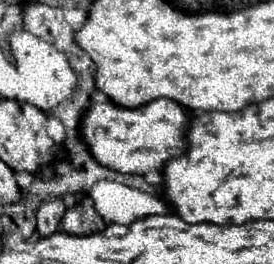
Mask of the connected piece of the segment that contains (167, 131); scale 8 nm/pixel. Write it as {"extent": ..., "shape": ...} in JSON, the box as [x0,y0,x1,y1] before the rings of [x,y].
{"extent":[79,96,183,174],"shape":[[[97,96],[79,118],[79,136],[101,166],[125,174],[145,174],[161,168],[173,158],[183,122],[183,108],[169,98],[151,100],[141,108],[121,108],[111,100]]]}

